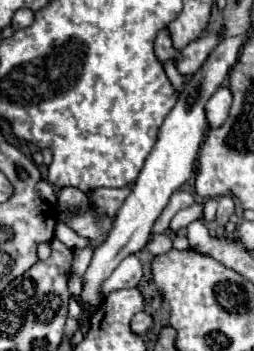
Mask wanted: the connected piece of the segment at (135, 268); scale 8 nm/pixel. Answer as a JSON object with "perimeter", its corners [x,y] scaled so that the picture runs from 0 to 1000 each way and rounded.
{"perimeter":[[[512,724],[512,729],[496,729],[496,735],[465,752],[465,764],[402,803],[402,815],[394,815],[394,843],[402,843],[402,855],[409,855],[425,838],[441,838],[441,832],[457,832],[457,826],[535,821],[551,798],[559,798],[559,746],[551,746],[551,735],[543,735],[535,724]]]}

